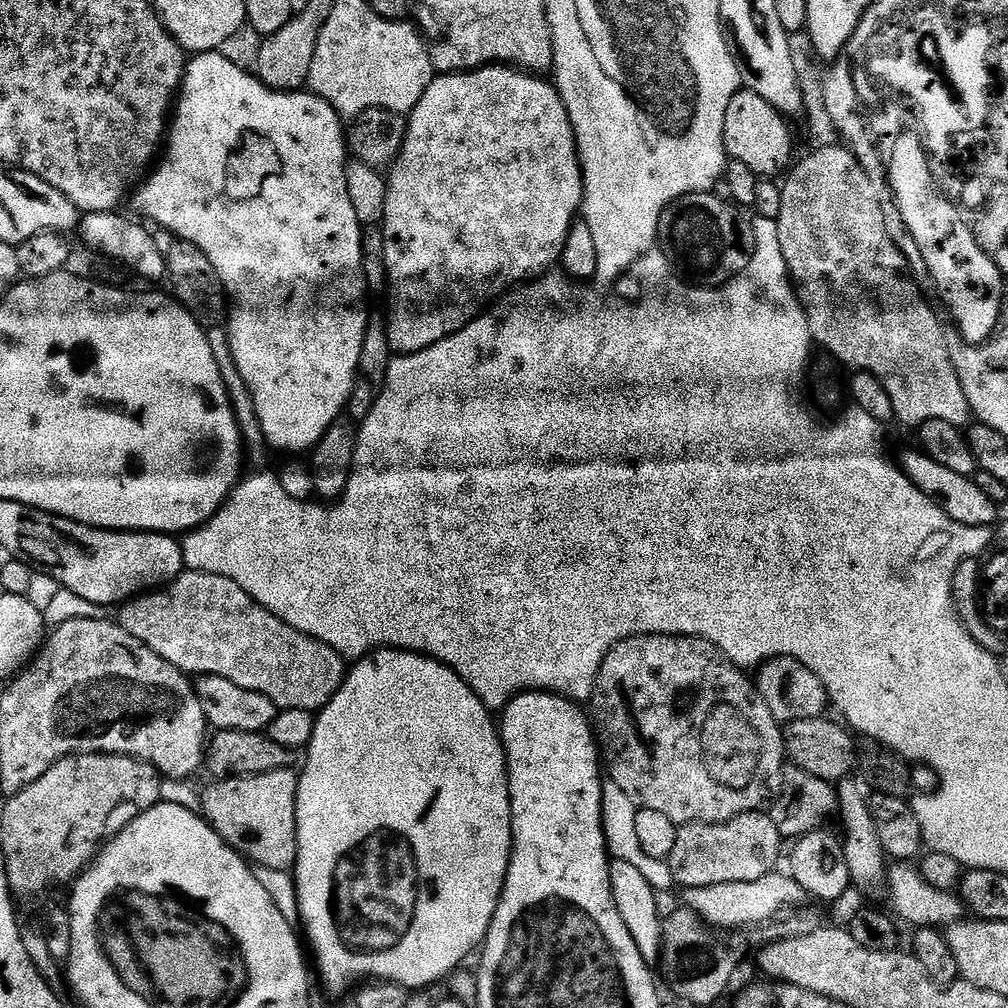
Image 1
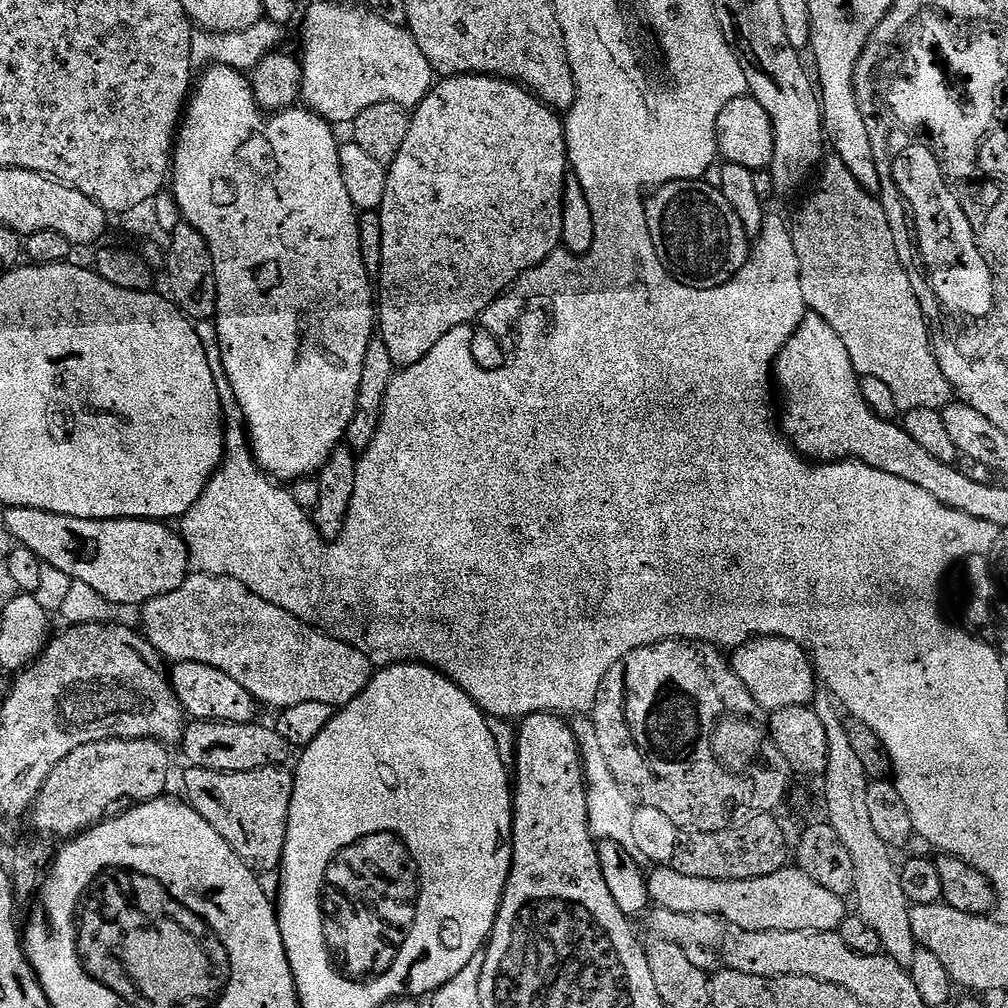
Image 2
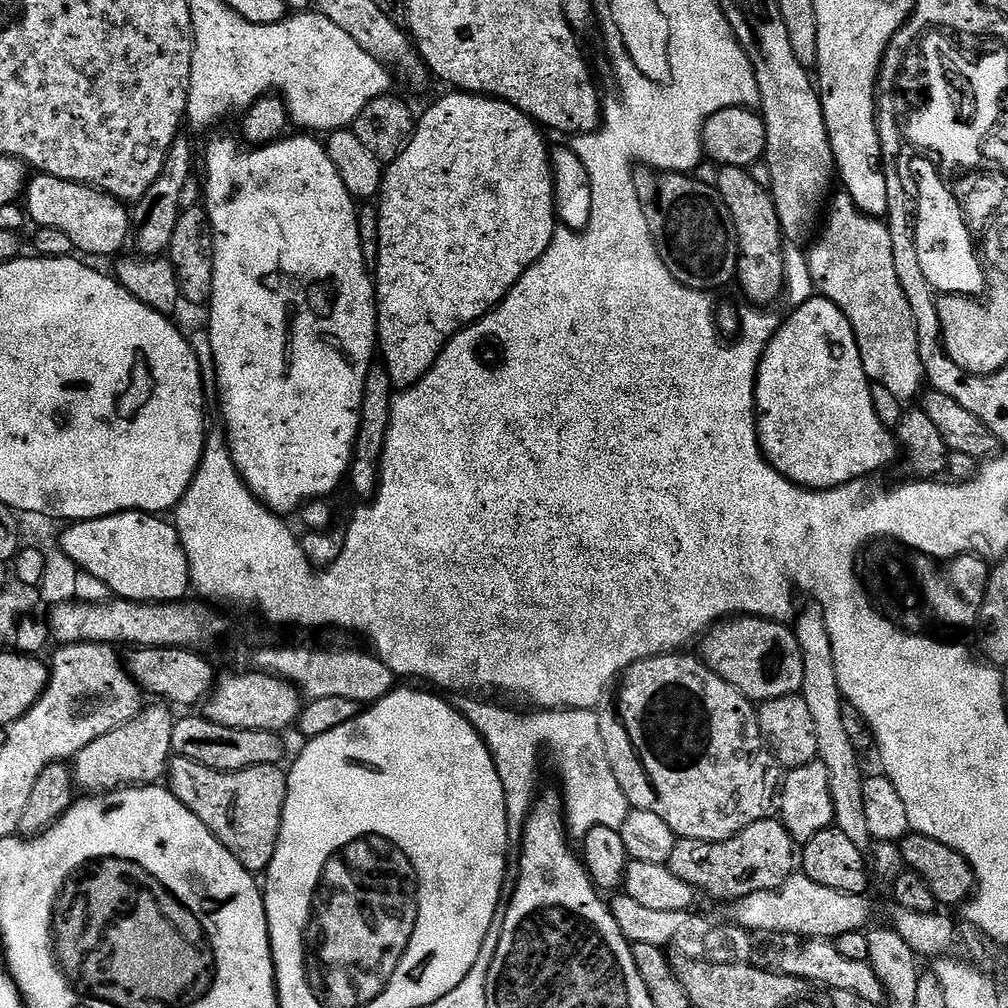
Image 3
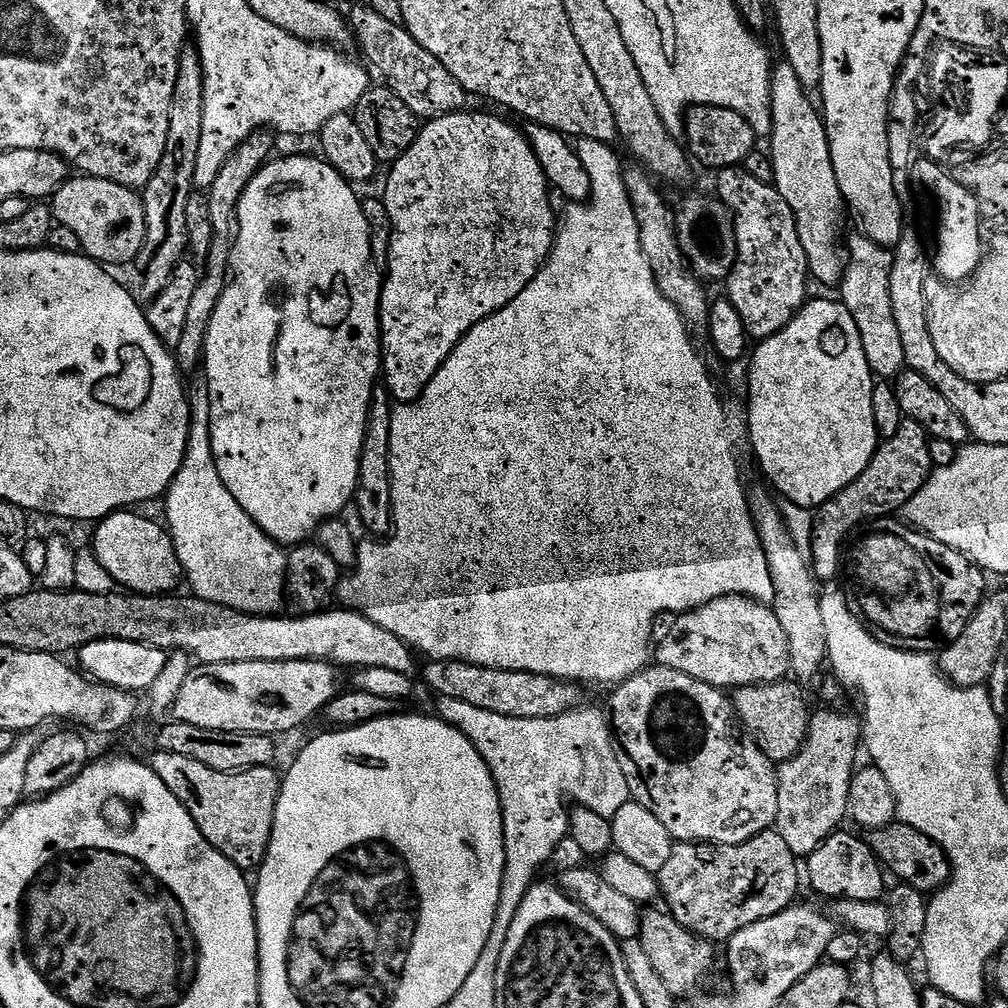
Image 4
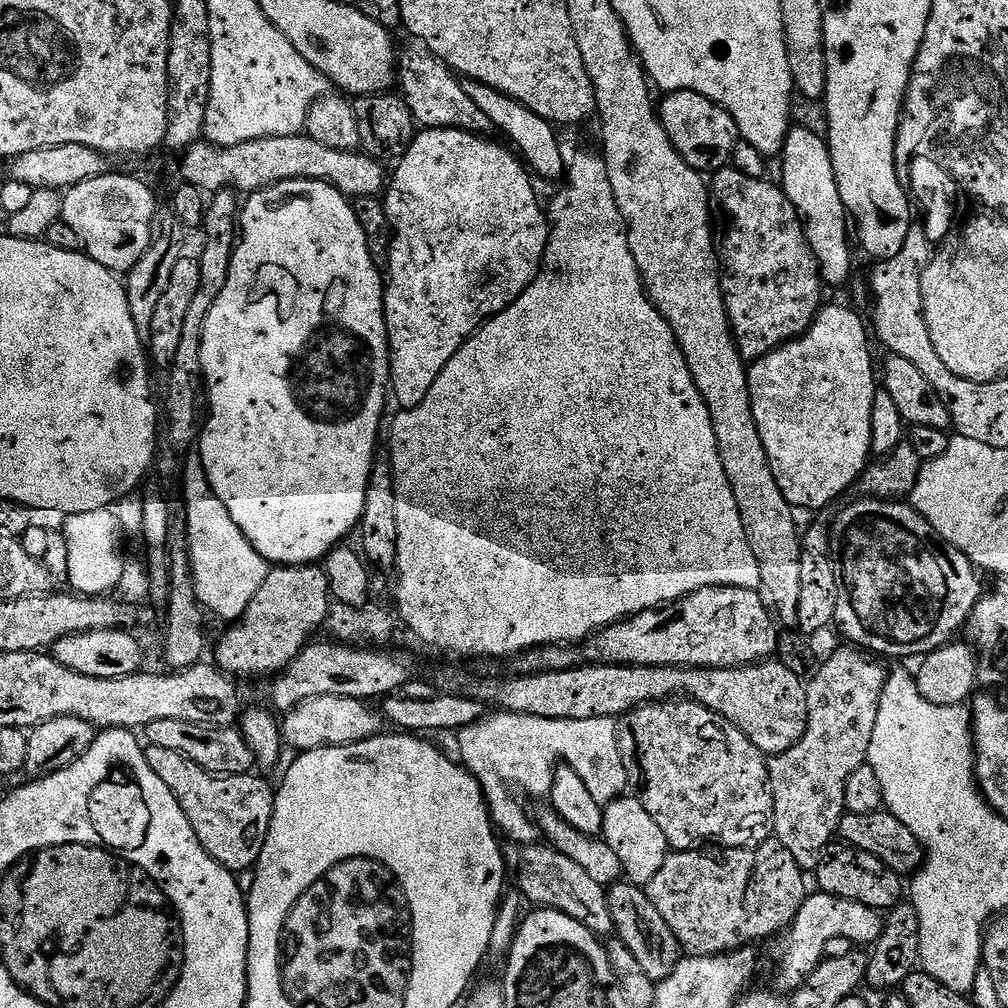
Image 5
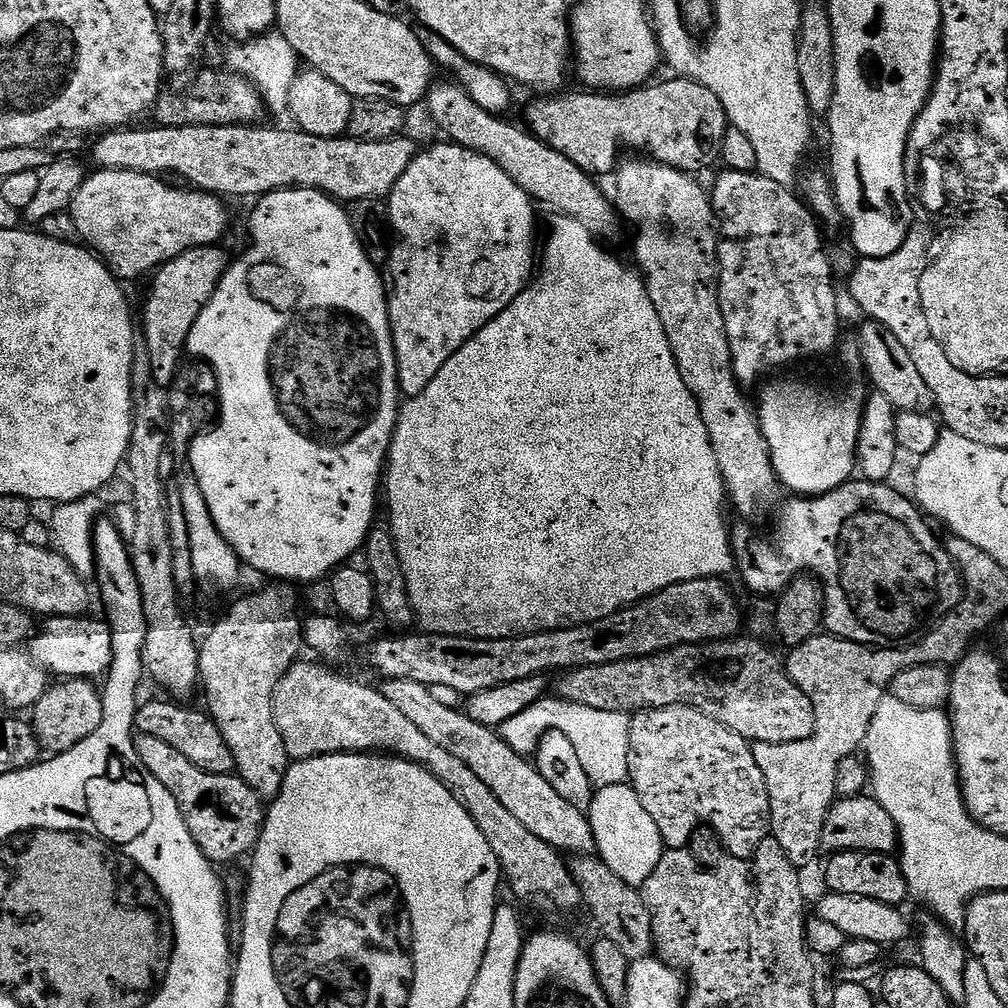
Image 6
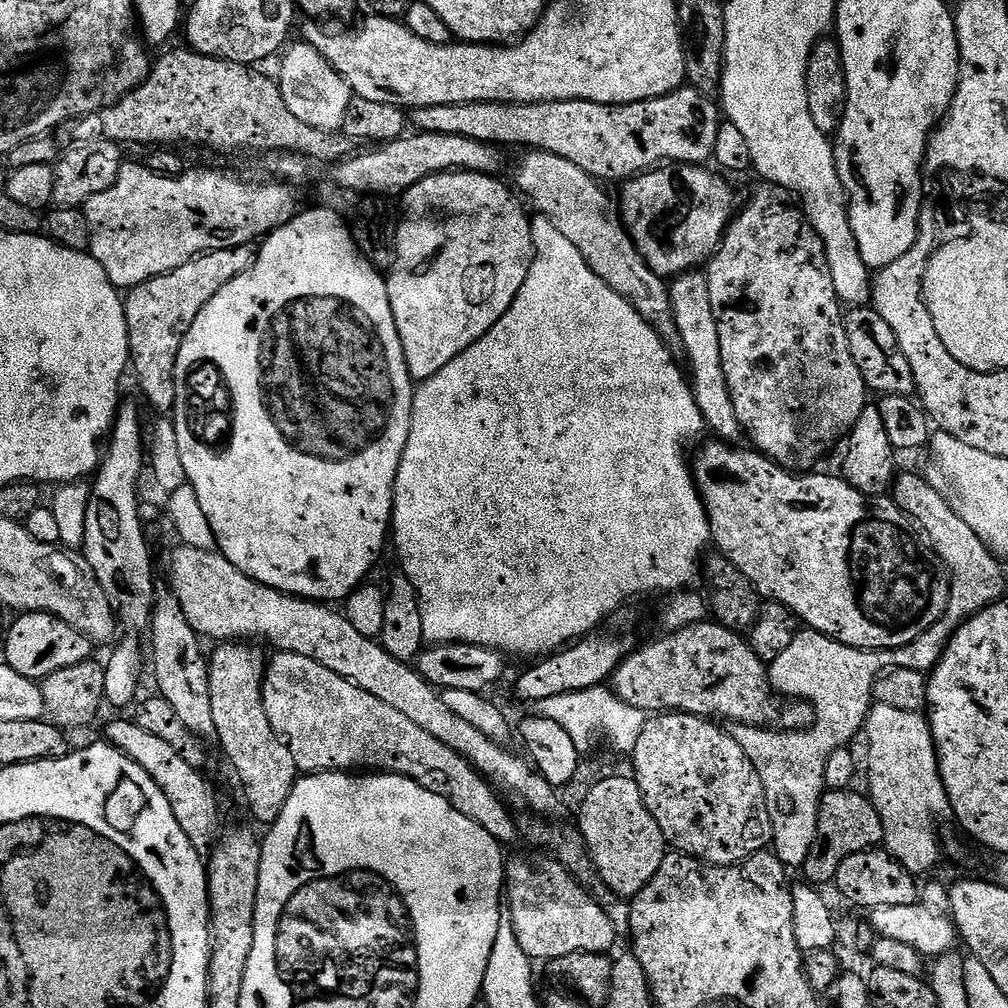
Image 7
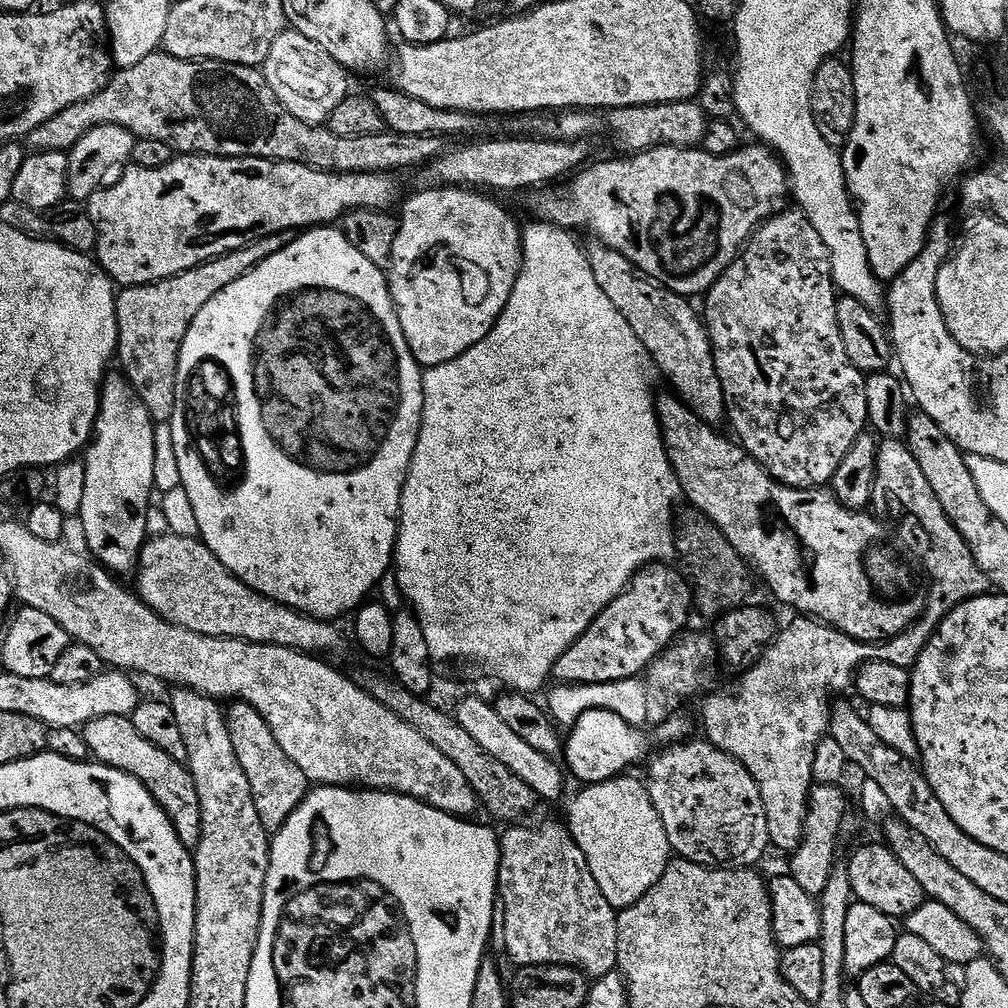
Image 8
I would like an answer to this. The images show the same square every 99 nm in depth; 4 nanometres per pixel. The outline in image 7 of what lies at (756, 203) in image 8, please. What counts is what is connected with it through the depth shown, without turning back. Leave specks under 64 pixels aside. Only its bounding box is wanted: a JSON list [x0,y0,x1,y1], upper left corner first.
[618,164,734,278]

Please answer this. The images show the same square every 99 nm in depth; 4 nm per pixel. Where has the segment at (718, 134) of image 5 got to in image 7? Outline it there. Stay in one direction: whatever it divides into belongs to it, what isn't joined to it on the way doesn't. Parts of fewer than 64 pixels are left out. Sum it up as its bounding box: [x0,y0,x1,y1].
[410,86,722,181]

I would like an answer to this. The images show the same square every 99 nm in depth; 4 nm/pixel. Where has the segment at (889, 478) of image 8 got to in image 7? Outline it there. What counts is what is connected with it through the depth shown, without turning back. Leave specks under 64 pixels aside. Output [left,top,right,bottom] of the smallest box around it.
[730,471,1006,870]

